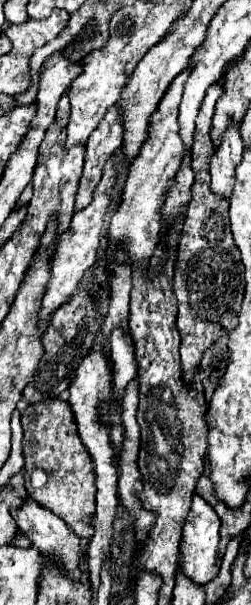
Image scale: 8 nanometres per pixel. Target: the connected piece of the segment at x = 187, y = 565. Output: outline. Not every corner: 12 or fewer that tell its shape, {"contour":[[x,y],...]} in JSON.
{"contour":[[193,496],[181,540],[183,574],[217,574],[217,512]]}

